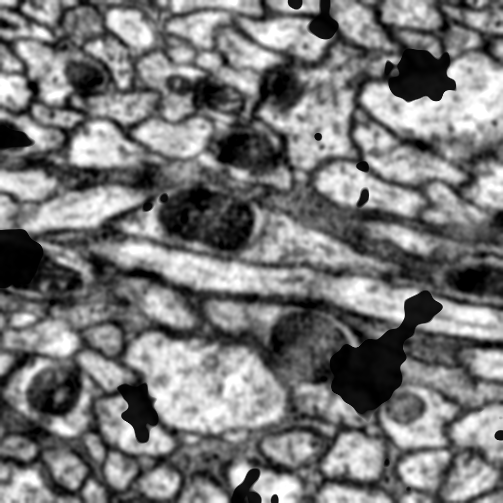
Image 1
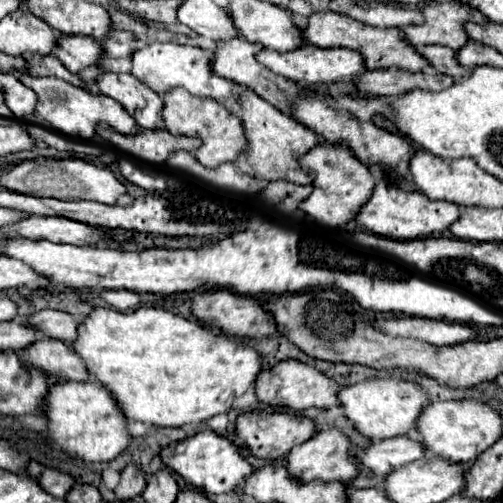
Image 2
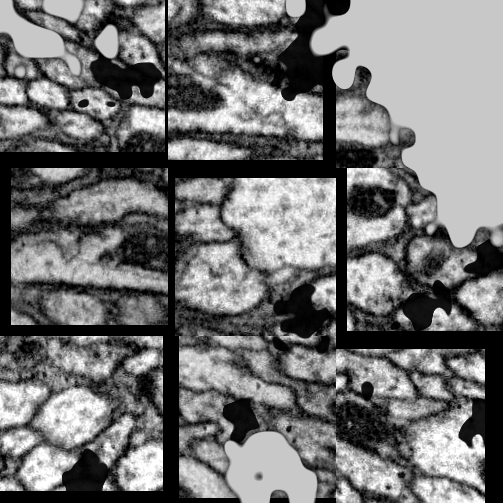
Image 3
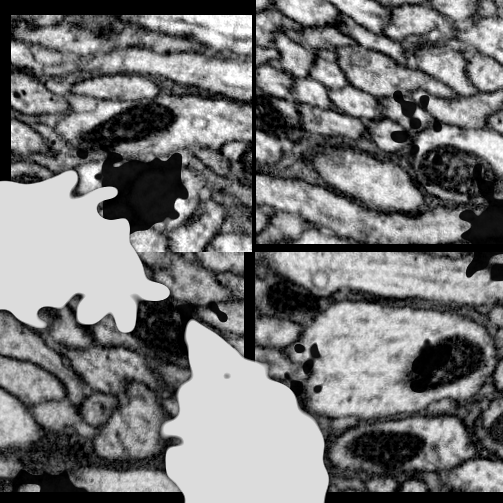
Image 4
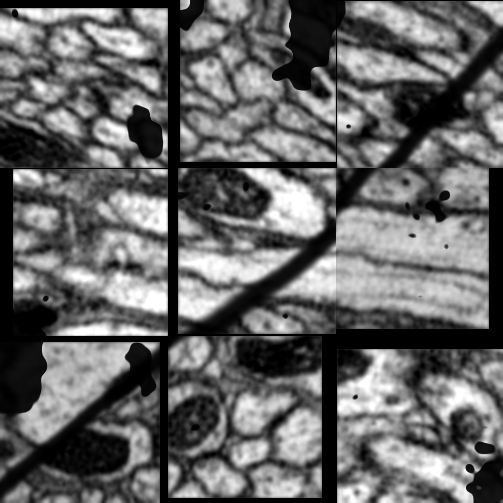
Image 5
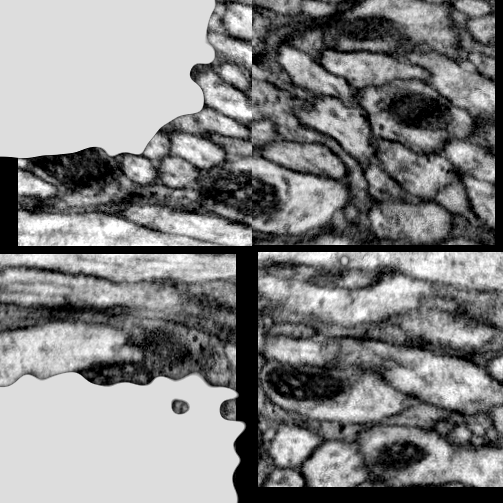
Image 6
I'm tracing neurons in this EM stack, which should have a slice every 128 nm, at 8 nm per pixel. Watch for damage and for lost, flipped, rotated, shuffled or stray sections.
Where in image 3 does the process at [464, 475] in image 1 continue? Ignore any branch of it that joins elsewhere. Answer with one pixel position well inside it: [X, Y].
[47, 466]

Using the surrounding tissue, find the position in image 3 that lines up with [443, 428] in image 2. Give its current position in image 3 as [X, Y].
[85, 402]

